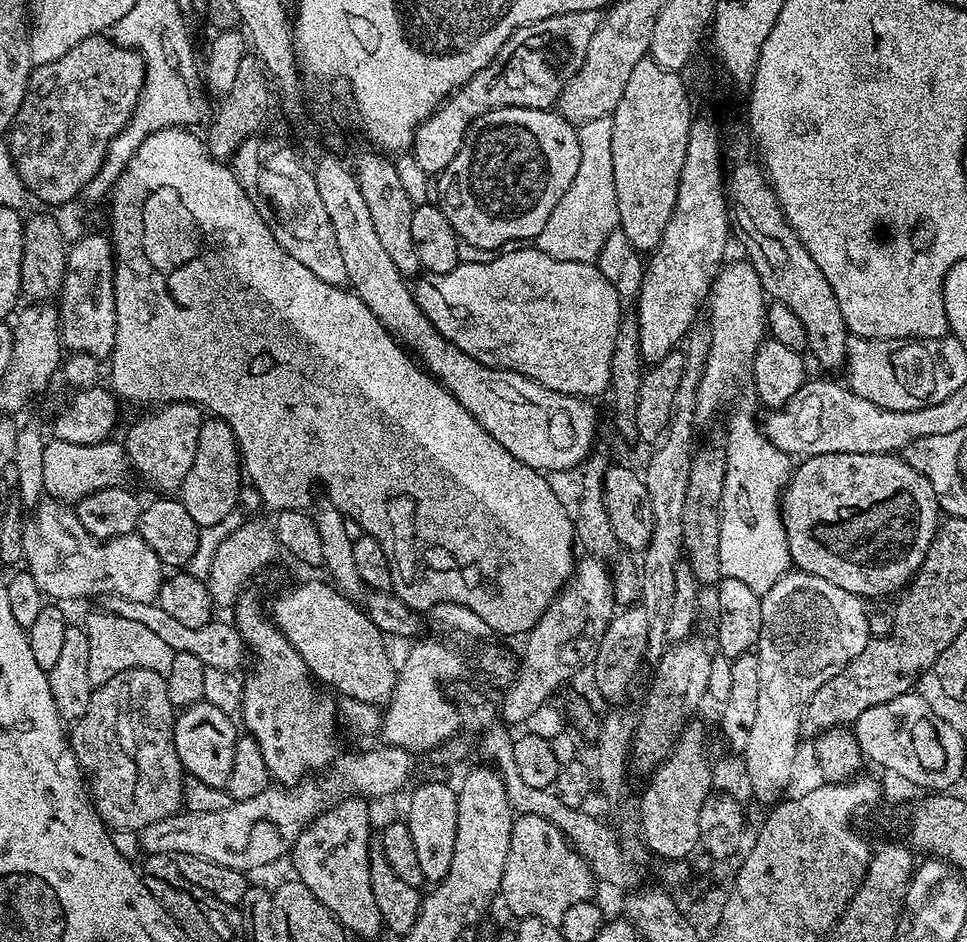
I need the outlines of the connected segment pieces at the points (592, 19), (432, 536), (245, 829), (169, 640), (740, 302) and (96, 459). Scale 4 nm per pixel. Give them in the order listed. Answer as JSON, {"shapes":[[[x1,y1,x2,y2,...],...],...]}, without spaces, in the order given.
{"shapes":[[[597,10,567,12,520,28,486,67,418,126,410,149,417,166,424,172,444,172,454,154,458,154,468,127,492,108,551,109,559,101,565,82,582,66,586,46,590,46,590,38,594,38,601,19]],[[163,128,154,134,150,134,142,142,142,146,138,146,138,150,134,154,134,158,130,158,130,162,115,177,112,191,110,193,110,201,112,200,112,232,110,231,110,239,114,245,114,255,116,257,116,273,114,274,114,306,116,307,116,333,114,334,114,350,110,357,112,363,112,384,110,388,113,393,121,401,129,400,132,404,154,404,150,406,160,406,165,402,187,402,195,404,201,409,209,408,211,415,220,420,224,420,229,424,230,430,233,431,237,446,240,449,240,463,243,471,250,479,251,487,258,490,260,495,260,503,266,509,272,508,276,512,282,510,290,510,298,508,307,509,309,506,308,499,312,496,312,487,316,483,320,483,324,487,327,503,330,503,338,509,353,525,360,527,359,531,365,536,373,536,382,546,382,550,386,550,386,558,390,562,390,566,394,569,392,577,392,586,395,596,402,602,406,602,406,606,410,606,421,614,427,613,427,608,432,608,435,604,448,604,447,606,459,606,470,609,474,614,478,614,478,618,483,622,485,629,501,632,504,636,516,636,519,634,527,634,528,631,535,626,538,618,542,618,542,614,552,604,552,599,558,595,561,588,572,578,573,571,578,563,578,555,572,547,577,547,578,541,576,531,572,528,572,513,566,510,566,506,562,506,562,502,558,498,558,494,554,494,554,490,550,486,547,475,538,471,536,468,526,466,522,462,518,462,518,458,514,458,514,454,510,454,510,450,506,450,506,446,502,446,489,432,487,432,474,417,466,410,466,406,462,406,458,402,458,398,454,398,449,394,448,389,444,387,436,378,430,375,401,345,391,332,385,328,384,323,378,319,370,310,370,306,366,306,366,302,362,302,362,298,358,298,356,293,347,287,331,285,322,282,311,270,306,270,301,262,292,258,275,241,274,234,270,234,270,226,260,217,260,212,254,206,254,202,244,193,244,187,238,182,238,178,232,173,231,167,225,161,216,160,208,152,208,145,203,139,200,140,195,136,195,131,186,128]],[[379,746,358,755,341,755,323,774,312,776,294,785,271,785,257,797,233,801,226,810,210,810,210,814,198,814,181,810,150,826,139,829,141,853,150,856,181,856,194,854,194,858,206,858,206,862,218,862,218,866,229,866,231,869,247,871,252,866,272,862,287,855,301,830,307,828,324,811,329,810,341,798,369,798,388,796,398,791,408,780,408,774,414,766,413,753,400,747]],[[118,595,101,597,100,606,108,614,127,618,127,620,147,626,157,637,163,639,164,643,170,646,174,652,194,654,199,661,202,661,205,667,235,673,243,660,245,663,246,649,244,639,240,636,235,623,228,622,226,624,216,618,212,622,206,623,205,626,185,626,182,622,176,621,170,614,166,613,166,610,162,610,160,605,155,602,132,602,130,599,122,598]],[[731,262,725,263,723,267,720,269,720,273,716,275,716,279,712,281,712,291,706,301,706,312,708,308,709,316,708,321,706,321,706,327,708,333,710,334,710,354,706,358,706,366,704,367,704,373,702,374,702,378,700,379,700,385,698,386,698,394,696,395,696,415,697,417,704,418,704,416,712,416,715,414,719,408,729,408,732,413,728,416,728,432,726,431,726,439,724,441,724,453,726,454,726,466,728,469,726,470,726,482,724,483,724,489,722,490,722,506,720,507,720,517,722,518,722,538,718,540,718,558,720,559,720,571,724,576,729,576,730,578,738,578,738,582,743,582,746,586,750,586,750,590,754,590,755,592,759,592,761,594,768,592,770,590,770,586,774,586,774,582,778,582,778,578,782,578,789,570,793,567,792,559,790,558,790,550,788,549,788,543,786,542,786,530,784,529,784,518,782,515,782,493,785,488,788,486,788,478,792,475,794,471,793,461,784,453,782,450,778,450,778,446,774,446,774,442,770,442,768,437,764,435,764,429,758,423,758,416,756,420,756,408,758,409,758,401,754,395,752,389,752,363,754,362,754,358,756,357,756,351,760,349,761,344,764,343,766,339,766,296,763,291,755,290,756,292,752,292,752,284,754,288,754,273,752,271,752,265,747,262,741,262,741,264,731,264]],[[49,439,43,449,44,491,51,499,65,505,74,506,82,498,103,488,123,488,134,476,123,443,79,444]]]}

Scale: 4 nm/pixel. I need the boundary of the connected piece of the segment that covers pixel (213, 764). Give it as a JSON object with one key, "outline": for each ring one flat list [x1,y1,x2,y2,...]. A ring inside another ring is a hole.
{"outline":[[203,702,191,704,176,717,174,746,178,750,180,764,187,775,199,778,201,782,207,782,210,786,224,788,227,785,230,770,234,766,234,746,237,739,237,721,218,710,218,706,210,706]]}

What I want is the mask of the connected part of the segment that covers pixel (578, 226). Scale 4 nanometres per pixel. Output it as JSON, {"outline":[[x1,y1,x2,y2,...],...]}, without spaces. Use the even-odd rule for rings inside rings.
{"outline":[[612,117,594,118,590,122,579,125,576,133,578,134,578,148,580,150,578,174,574,178,570,190,566,190,566,194,562,194,562,202,558,202,558,206,554,206,554,214,550,214,550,219,547,220,539,239,542,241,544,252,554,258,566,262,590,264,597,259,603,244,617,231,620,222,616,191,614,190,614,158,612,156,614,126,612,125]]}

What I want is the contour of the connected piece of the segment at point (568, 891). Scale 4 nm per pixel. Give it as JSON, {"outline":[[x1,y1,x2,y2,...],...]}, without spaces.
{"outline":[[517,815,510,830,510,854,506,854,506,870,502,870,499,895,504,896,504,904,516,918,529,916,549,926,558,926,566,915,566,910,583,900,592,900,592,887,598,881,592,874,592,867,578,855,572,843,546,818]]}

